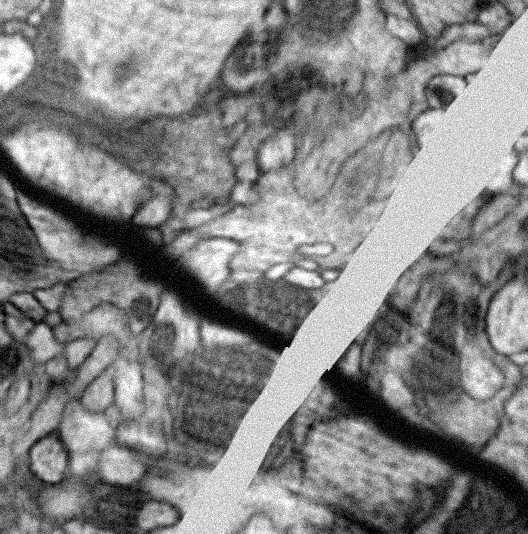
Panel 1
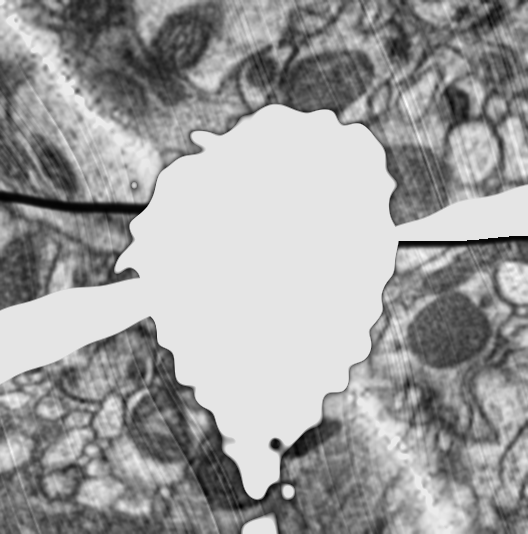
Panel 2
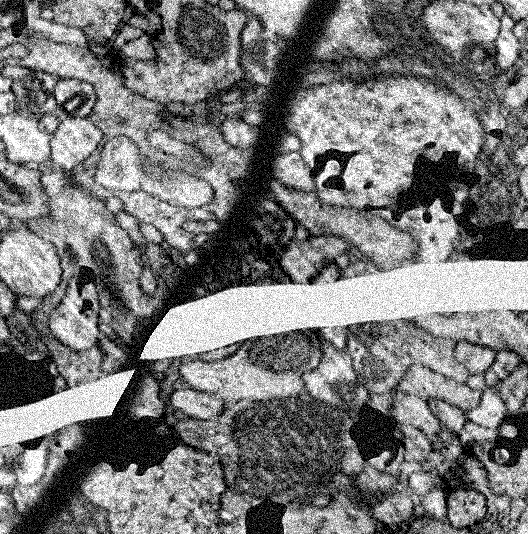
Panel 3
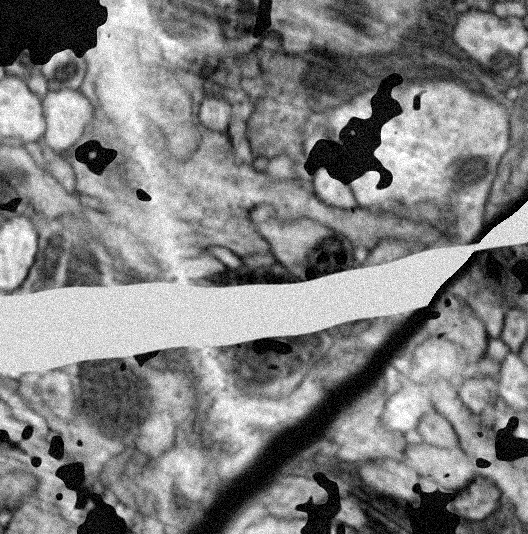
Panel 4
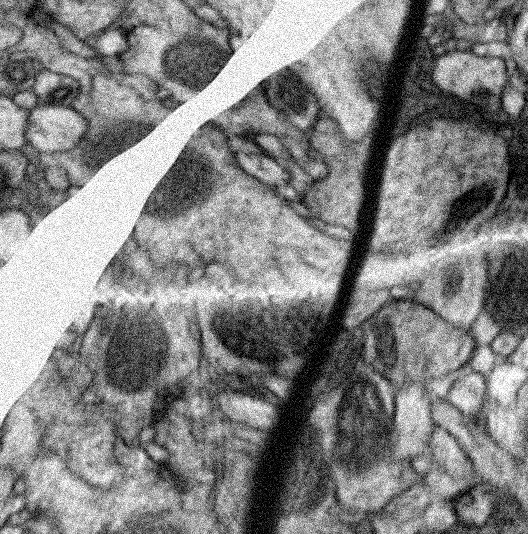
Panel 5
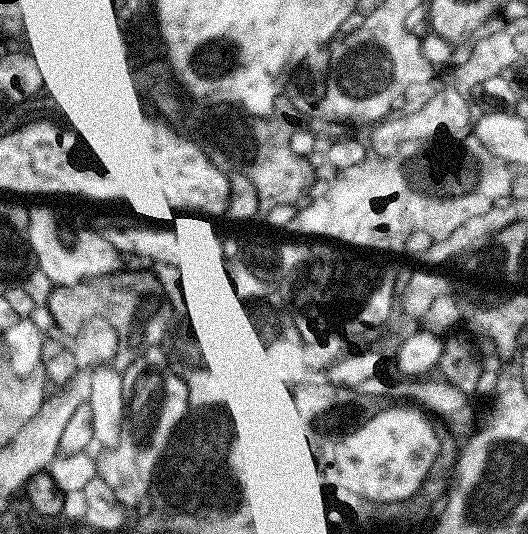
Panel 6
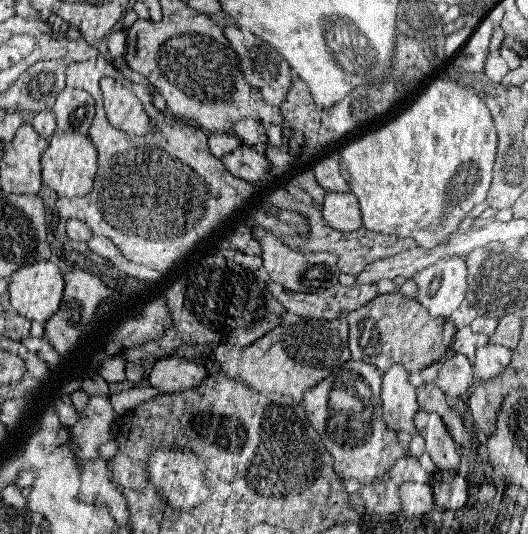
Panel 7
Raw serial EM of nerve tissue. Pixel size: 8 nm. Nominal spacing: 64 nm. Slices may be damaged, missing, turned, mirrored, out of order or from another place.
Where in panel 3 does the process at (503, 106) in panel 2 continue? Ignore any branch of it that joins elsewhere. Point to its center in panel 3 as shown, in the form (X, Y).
(48, 123)

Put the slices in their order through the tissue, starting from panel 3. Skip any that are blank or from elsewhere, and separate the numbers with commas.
3, 1, 4, 6, 5, 7, 2

